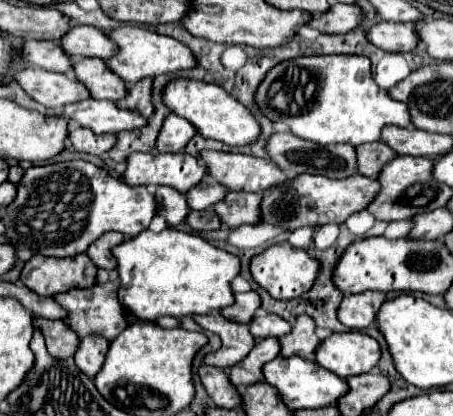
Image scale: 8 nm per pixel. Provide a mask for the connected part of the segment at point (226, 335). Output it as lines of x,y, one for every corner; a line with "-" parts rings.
198,315
192,317
202,329
208,329
212,333
216,333
222,339
222,347
214,353
208,353
204,357
206,365
214,365
214,367
230,367
236,365
238,361
242,361
248,351
254,347
254,337
248,331
248,325
240,325
240,323
232,323
228,319
224,319
222,315

